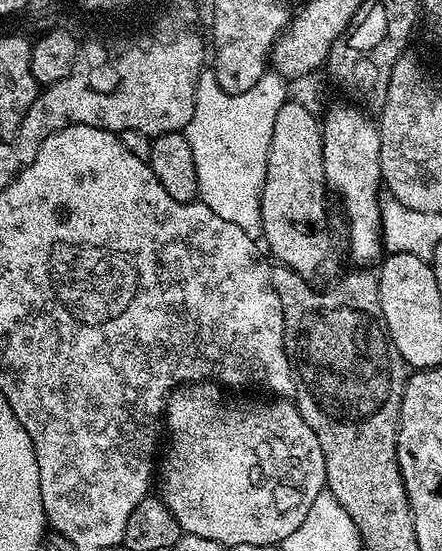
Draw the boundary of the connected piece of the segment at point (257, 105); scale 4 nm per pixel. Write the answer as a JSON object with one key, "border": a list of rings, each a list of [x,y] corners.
{"border":[[[266,71],[251,91],[228,93],[219,87],[217,74],[202,72],[197,81],[191,123],[183,131],[195,155],[195,175],[199,179],[199,200],[219,219],[235,223],[239,231],[261,237],[261,196],[267,175],[267,155],[275,115],[287,99],[286,78],[276,71]]]}

